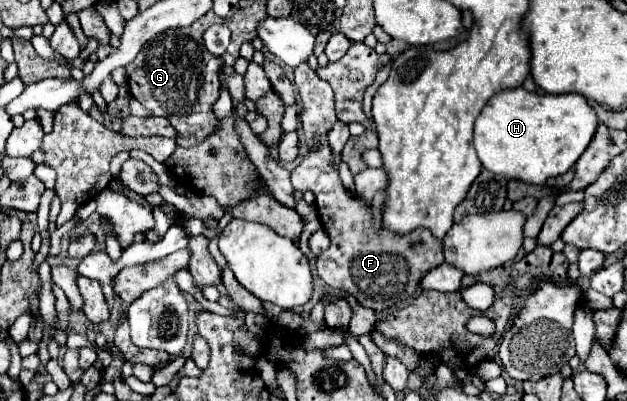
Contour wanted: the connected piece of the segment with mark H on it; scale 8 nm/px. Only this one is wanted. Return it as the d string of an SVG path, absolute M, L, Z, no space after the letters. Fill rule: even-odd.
M506 88L496 92L476 118L474 146L482 166L492 174L544 184L548 178L566 174L576 164L596 128L594 108L576 92L536 94L524 88Z

